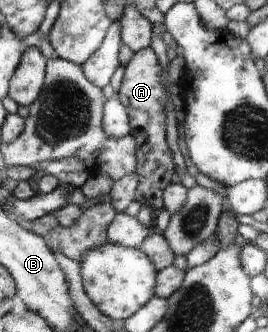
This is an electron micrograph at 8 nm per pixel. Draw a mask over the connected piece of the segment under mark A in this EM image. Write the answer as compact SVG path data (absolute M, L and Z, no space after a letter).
M150 46L135 51L125 66L125 75L117 92L117 97L129 114L130 135L137 144L135 175L138 183L134 200L140 208L148 207L152 212L165 208L165 188L183 180L175 164L175 148L171 148L171 140L166 140L165 136L166 95L161 72L157 55Z

